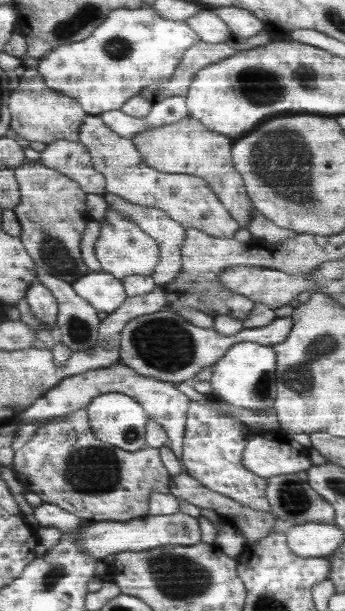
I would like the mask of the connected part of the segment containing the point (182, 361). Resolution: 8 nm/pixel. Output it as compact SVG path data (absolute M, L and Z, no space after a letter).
M165 308L161 312L147 314L127 324L125 330L121 332L123 335L121 360L135 368L139 375L173 383L193 383L199 372L214 367L234 344L253 342L272 347L287 338L292 326L291 316L275 317L275 320L267 326L244 328L237 334L223 335L215 327L195 326L175 309Z

